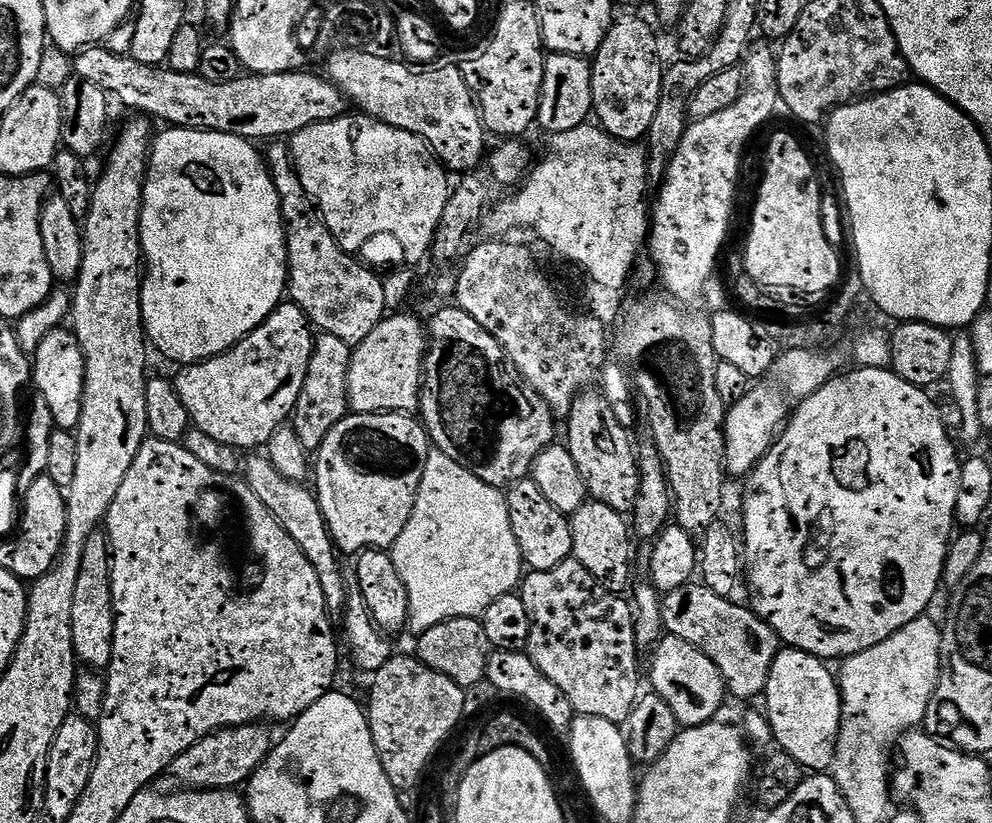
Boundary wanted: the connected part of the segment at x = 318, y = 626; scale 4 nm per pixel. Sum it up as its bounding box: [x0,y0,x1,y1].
[96,439,336,791]

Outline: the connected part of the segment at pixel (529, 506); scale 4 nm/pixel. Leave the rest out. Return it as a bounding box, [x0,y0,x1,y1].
[506,478,572,571]

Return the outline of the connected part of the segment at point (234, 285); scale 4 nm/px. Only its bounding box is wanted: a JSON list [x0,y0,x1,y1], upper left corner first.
[140,127,288,366]

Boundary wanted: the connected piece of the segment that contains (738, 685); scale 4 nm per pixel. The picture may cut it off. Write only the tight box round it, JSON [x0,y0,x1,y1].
[660,582,782,700]

